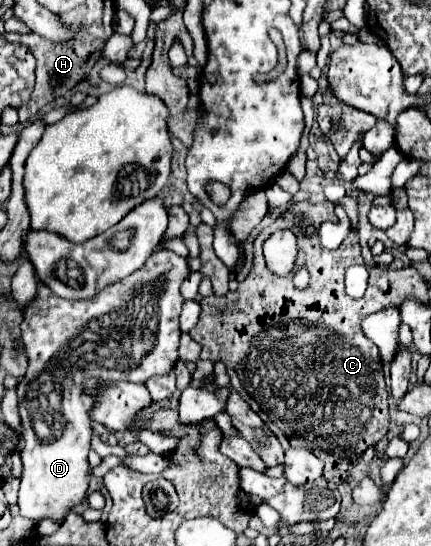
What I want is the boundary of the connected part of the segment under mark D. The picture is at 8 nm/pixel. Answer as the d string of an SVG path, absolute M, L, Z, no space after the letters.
M157 250L141 270L117 284L107 286L91 300L65 300L55 296L45 284L39 284L37 298L27 306L21 324L25 352L29 358L27 374L17 384L25 440L25 448L21 452L23 476L19 488L21 516L31 520L53 520L61 524L67 514L85 500L91 476L87 454L91 448L89 408L93 408L93 396L83 396L81 384L91 376L101 380L127 380L143 384L151 376L165 374L173 368L177 362L177 346L181 336L179 314L183 298L179 294L179 286L187 276L189 268L185 258L171 250Z

